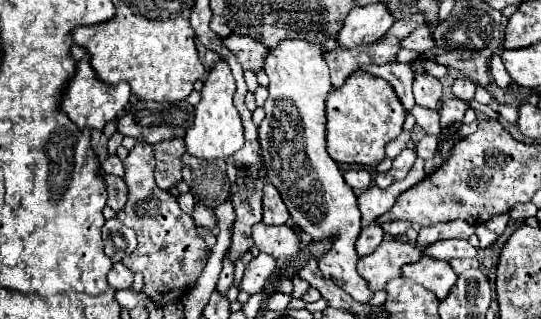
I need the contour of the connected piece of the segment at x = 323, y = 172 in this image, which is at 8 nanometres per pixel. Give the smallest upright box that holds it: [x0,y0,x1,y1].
[258,39,372,301]

